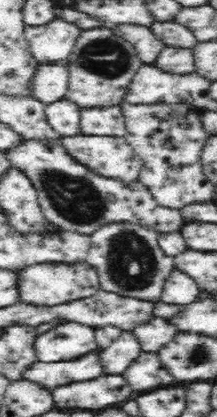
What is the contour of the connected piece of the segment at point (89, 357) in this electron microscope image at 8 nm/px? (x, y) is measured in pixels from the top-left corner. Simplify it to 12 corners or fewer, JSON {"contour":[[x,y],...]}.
{"contour":[[101,353],[73,361],[39,361],[25,379],[49,389],[103,377]]}

